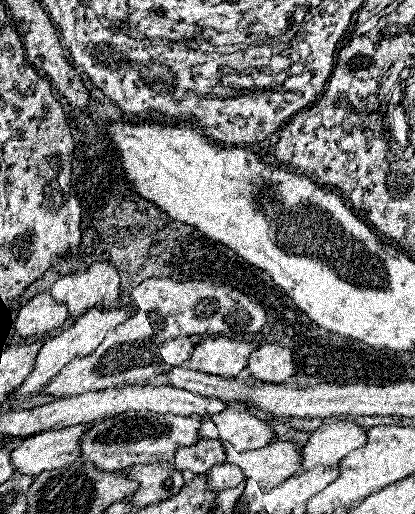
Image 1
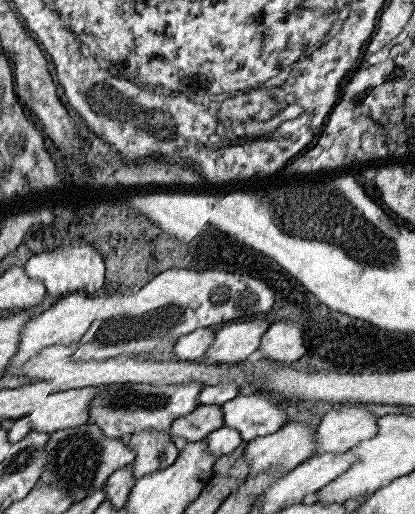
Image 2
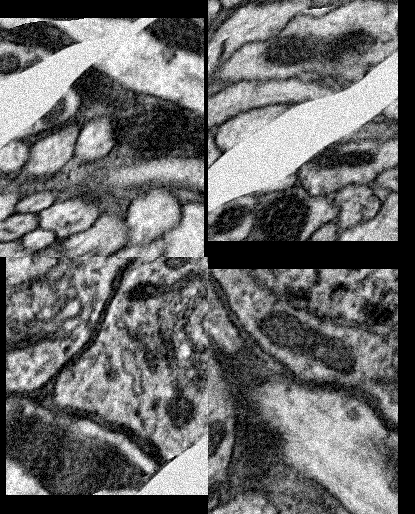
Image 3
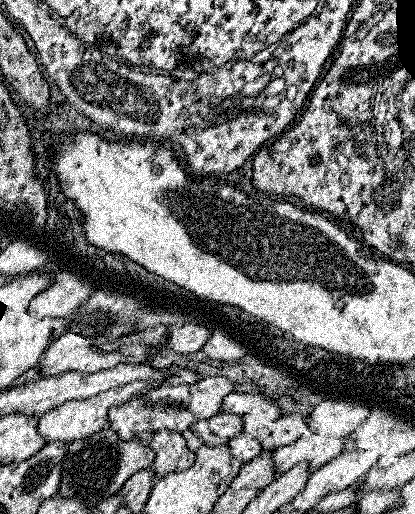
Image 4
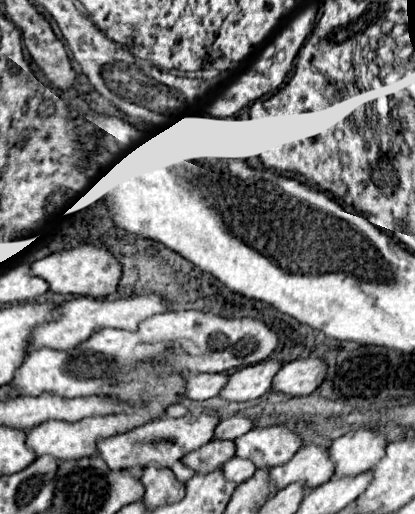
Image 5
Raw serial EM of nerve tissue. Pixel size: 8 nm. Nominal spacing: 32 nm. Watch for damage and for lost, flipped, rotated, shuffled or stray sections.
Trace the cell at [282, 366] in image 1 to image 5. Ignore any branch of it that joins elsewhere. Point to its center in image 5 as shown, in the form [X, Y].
[303, 376]

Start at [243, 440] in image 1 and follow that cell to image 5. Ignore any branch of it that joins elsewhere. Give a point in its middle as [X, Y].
[266, 446]

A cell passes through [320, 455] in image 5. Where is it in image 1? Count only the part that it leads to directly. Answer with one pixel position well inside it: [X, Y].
[262, 470]

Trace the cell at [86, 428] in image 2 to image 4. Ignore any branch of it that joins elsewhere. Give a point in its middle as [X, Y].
[96, 466]

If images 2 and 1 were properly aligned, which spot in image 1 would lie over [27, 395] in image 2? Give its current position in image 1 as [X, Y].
[37, 414]

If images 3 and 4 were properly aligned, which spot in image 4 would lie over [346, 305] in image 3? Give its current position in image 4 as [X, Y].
[156, 50]

